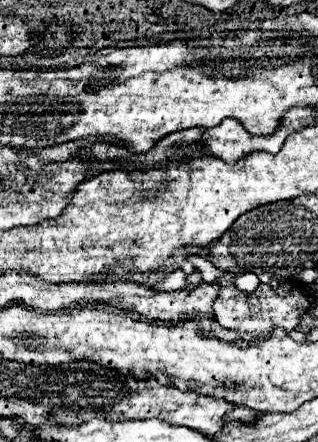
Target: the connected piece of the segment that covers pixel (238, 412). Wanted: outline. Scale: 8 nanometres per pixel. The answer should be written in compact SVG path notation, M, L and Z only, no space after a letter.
M234 407L232 413L228 413L228 421L242 421L246 425L252 425L256 419L258 419L258 413L254 409L244 409L244 407Z

